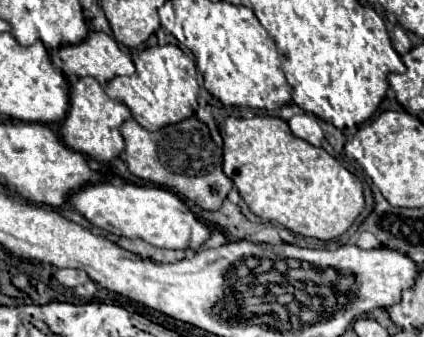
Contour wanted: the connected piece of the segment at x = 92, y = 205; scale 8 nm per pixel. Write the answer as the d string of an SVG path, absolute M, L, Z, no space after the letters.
M111 182L87 184L83 186L83 190L77 190L71 196L71 204L91 224L99 226L101 230L125 238L141 238L157 248L197 250L211 236L211 228L205 222L201 222L177 194L157 186L135 186L135 184L115 186Z

